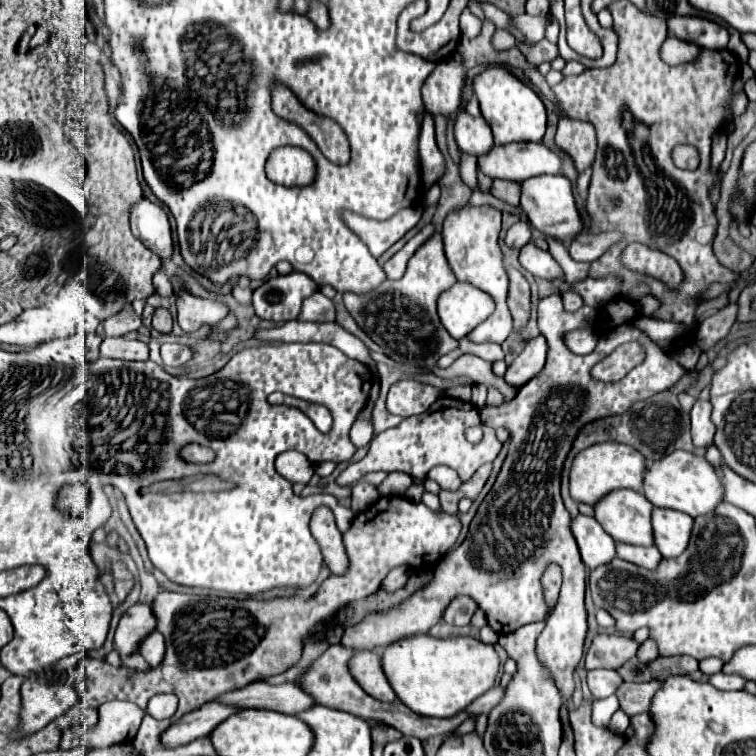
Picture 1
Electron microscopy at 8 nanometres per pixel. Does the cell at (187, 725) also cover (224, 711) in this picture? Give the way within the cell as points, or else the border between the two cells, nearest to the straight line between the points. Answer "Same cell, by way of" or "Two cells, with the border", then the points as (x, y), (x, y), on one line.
Same cell, by way of (204, 724)

